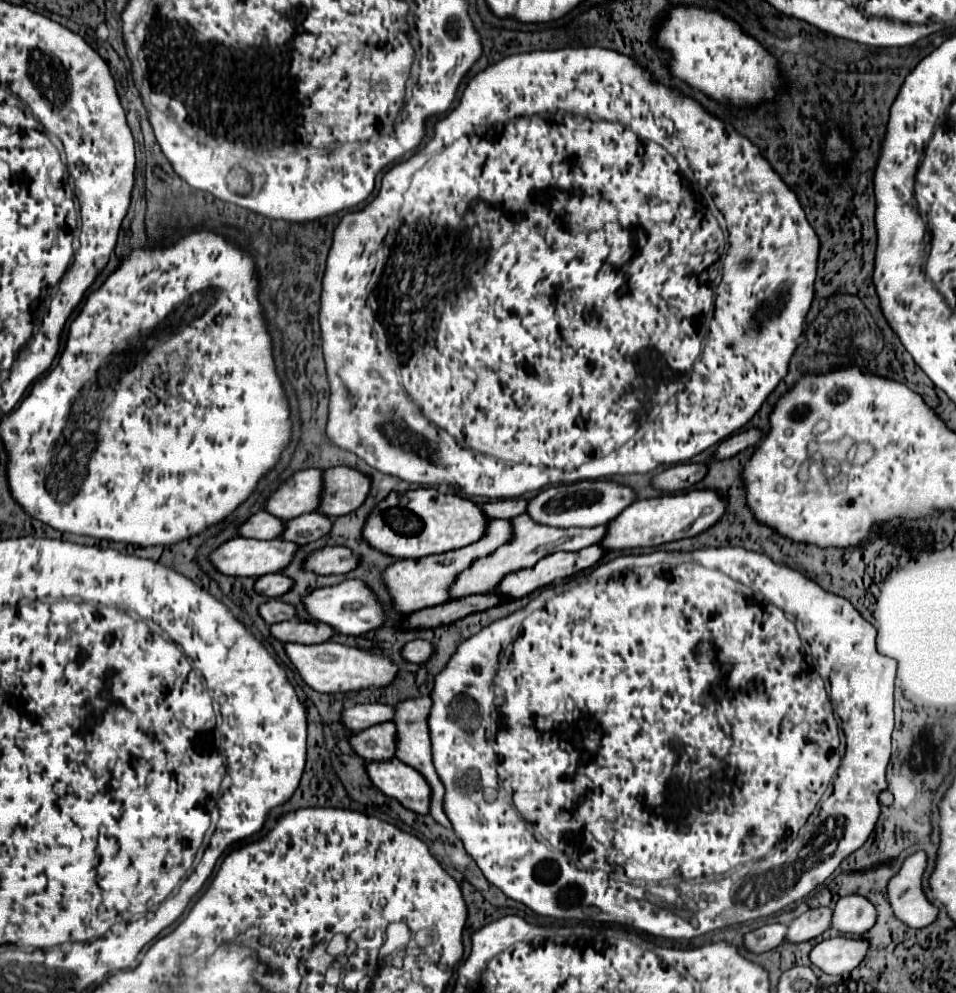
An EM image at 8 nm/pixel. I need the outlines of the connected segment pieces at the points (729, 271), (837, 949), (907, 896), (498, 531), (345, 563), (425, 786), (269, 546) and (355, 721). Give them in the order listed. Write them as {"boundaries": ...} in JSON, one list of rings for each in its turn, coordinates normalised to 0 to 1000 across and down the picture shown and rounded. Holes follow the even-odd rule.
{"boundaries":[[[[593,47],[593,49],[583,49],[583,51],[558,51],[558,53],[532,55],[532,57],[524,59],[522,63],[512,65],[509,69],[501,72],[497,78],[493,78],[488,82],[488,88],[486,88],[480,104],[470,114],[465,114],[461,120],[457,120],[453,128],[457,128],[453,140],[441,147],[432,158],[413,165],[406,171],[401,177],[394,198],[388,204],[384,204],[382,208],[378,208],[373,212],[365,212],[357,221],[357,225],[353,227],[353,231],[348,235],[348,247],[346,247],[346,253],[342,259],[342,271],[340,271],[340,279],[338,279],[334,325],[336,325],[338,358],[340,358],[344,390],[346,390],[342,440],[350,448],[371,456],[382,466],[386,466],[390,472],[405,476],[405,478],[413,478],[426,486],[453,488],[453,490],[457,490],[457,486],[465,486],[476,494],[484,494],[484,498],[488,498],[488,501],[509,501],[509,503],[532,503],[535,501],[537,503],[537,501],[547,501],[551,496],[564,494],[570,488],[601,486],[601,484],[610,484],[610,482],[635,482],[641,478],[679,476],[679,474],[687,472],[689,468],[714,466],[714,464],[721,464],[723,460],[735,456],[737,452],[754,446],[756,442],[760,442],[765,436],[773,434],[779,426],[783,426],[788,422],[788,418],[796,412],[798,404],[811,394],[811,390],[823,378],[825,364],[836,347],[836,339],[842,335],[842,319],[848,311],[848,303],[850,303],[850,295],[853,295],[850,287],[853,287],[853,279],[855,279],[857,241],[855,241],[850,229],[846,227],[846,223],[842,221],[842,212],[838,212],[838,206],[834,204],[834,196],[829,196],[829,192],[825,192],[825,188],[819,184],[819,180],[809,172],[809,168],[804,168],[804,162],[800,158],[796,158],[796,154],[783,140],[779,140],[775,134],[771,134],[767,126],[740,114],[731,102],[714,96],[708,88],[691,86],[687,82],[687,78],[683,74],[679,74],[677,69],[673,69],[664,59],[650,55],[645,51],[639,51],[639,49],[629,49],[629,47],[606,47],[606,49]],[[721,162],[737,162],[740,170],[742,170],[742,180],[740,182],[729,180],[725,168],[721,168]],[[735,194],[742,194],[746,198],[750,210],[756,212],[756,219],[760,223],[763,253],[760,253],[758,261],[754,261],[754,257],[758,255],[758,239],[756,239],[756,233],[754,233],[750,221],[746,219],[742,208],[737,208]],[[480,231],[486,231],[486,243],[491,243],[491,245],[459,245],[459,243],[465,243],[465,237],[476,237],[476,239],[468,239],[468,243],[478,243]],[[397,268],[401,269],[399,299],[392,299],[384,287],[388,282],[388,275],[392,271],[395,272]],[[440,349],[447,349],[447,360],[440,353]],[[403,416],[411,416],[411,420],[407,422],[407,420],[403,420]]],[[[871,944],[859,948],[848,958],[848,968],[869,982],[884,982],[905,966],[909,948],[903,944]]],[[[959,857],[947,865],[942,877],[930,887],[928,893],[936,923],[951,934],[968,934],[982,923],[982,913],[978,913],[965,897],[968,875],[970,859]]],[[[514,523],[507,541],[499,547],[493,547],[484,553],[468,555],[461,559],[449,559],[445,563],[413,565],[401,577],[401,583],[403,583],[407,597],[413,605],[413,611],[422,617],[432,617],[432,615],[455,611],[455,609],[470,605],[470,587],[474,587],[474,583],[478,583],[478,579],[482,579],[482,575],[486,571],[491,571],[491,567],[495,567],[495,563],[503,563],[503,559],[514,559],[520,551],[526,551],[528,547],[532,547],[532,543],[537,543],[537,533],[532,531],[532,525],[530,523]]],[[[340,551],[336,555],[329,555],[321,567],[319,573],[327,575],[332,579],[346,579],[346,577],[365,577],[376,569],[376,559],[371,559],[363,551]]],[[[417,764],[386,768],[384,778],[392,793],[396,793],[405,803],[415,805],[422,813],[449,821],[449,789],[432,772],[419,768]]],[[[250,541],[250,543],[233,547],[221,559],[221,565],[235,579],[250,579],[250,581],[267,581],[269,583],[269,581],[275,581],[275,579],[281,579],[281,577],[294,577],[296,573],[300,573],[302,567],[306,565],[311,553],[313,553],[311,547],[302,547],[302,545],[294,545],[294,543],[269,545],[269,543]]],[[[382,708],[371,710],[359,716],[359,728],[367,736],[382,736],[390,730],[396,730],[401,726],[411,726],[411,710],[403,708]]]]}

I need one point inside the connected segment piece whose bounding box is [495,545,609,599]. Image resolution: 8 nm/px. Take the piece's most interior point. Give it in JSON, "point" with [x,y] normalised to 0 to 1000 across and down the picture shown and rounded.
{"point":[587,570]}

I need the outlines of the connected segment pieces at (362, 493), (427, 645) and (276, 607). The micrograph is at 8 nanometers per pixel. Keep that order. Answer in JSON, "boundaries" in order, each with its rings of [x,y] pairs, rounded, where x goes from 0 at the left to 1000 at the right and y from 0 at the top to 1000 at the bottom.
{"boundaries":[[[[348,470],[340,474],[340,492],[334,515],[342,521],[355,521],[378,511],[386,498],[388,482],[367,470]]],[[[434,644],[422,652],[422,662],[432,668],[445,668],[455,658],[455,650],[445,644]]],[[[283,603],[281,607],[273,609],[271,611],[271,617],[273,621],[283,629],[283,627],[296,627],[296,625],[302,625],[302,623],[309,623],[311,621],[311,613],[302,607],[296,607],[296,605],[290,605],[290,603]]]]}

